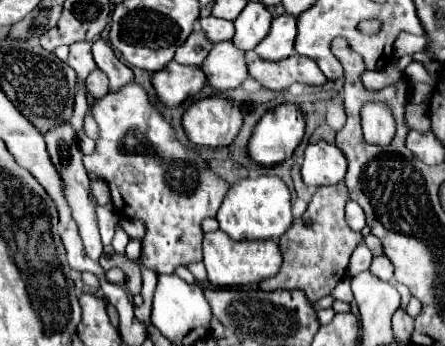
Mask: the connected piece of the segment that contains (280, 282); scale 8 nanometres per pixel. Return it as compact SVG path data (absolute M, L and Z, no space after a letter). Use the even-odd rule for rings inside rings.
M329 185L317 187L307 211L301 219L297 219L287 233L281 235L279 249L283 253L281 271L267 281L261 281L259 287L263 291L275 289L301 289L309 301L315 305L319 299L329 295L335 285L347 275L347 263L361 241L361 233L353 233L345 223L345 203L349 195L345 185Z

